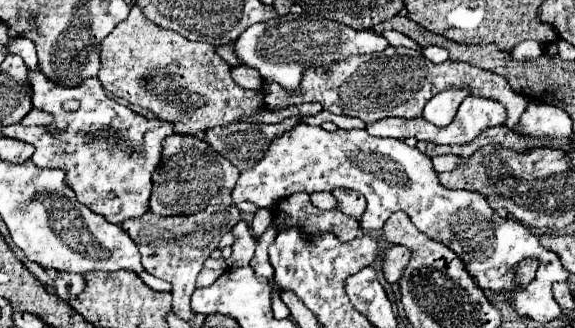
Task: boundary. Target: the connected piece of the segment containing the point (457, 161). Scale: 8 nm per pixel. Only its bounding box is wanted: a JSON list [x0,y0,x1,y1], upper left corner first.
[432,155,466,173]

